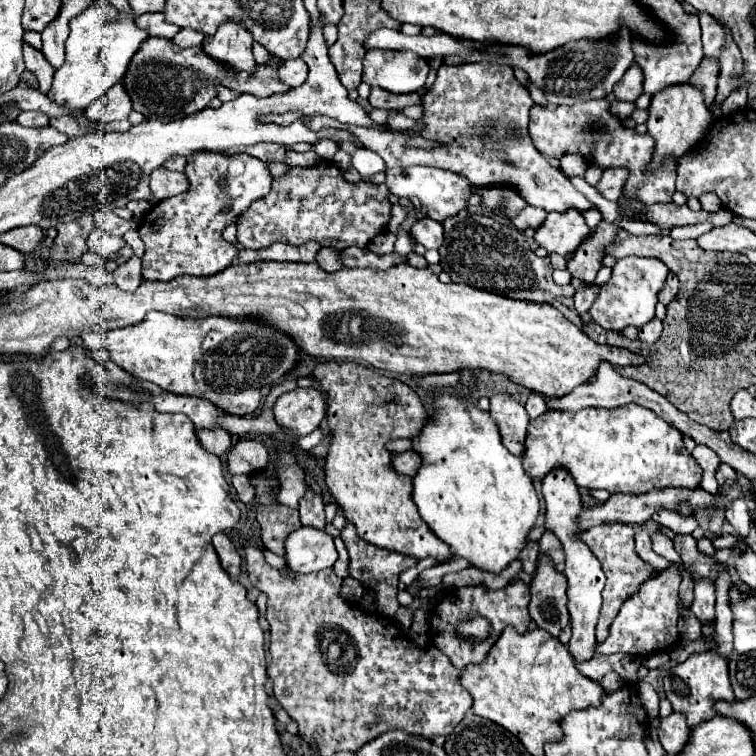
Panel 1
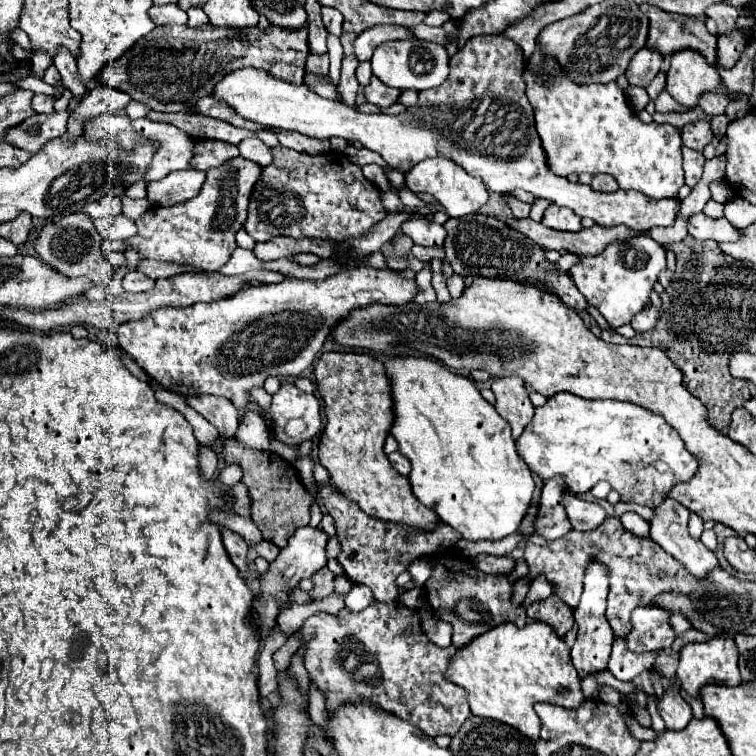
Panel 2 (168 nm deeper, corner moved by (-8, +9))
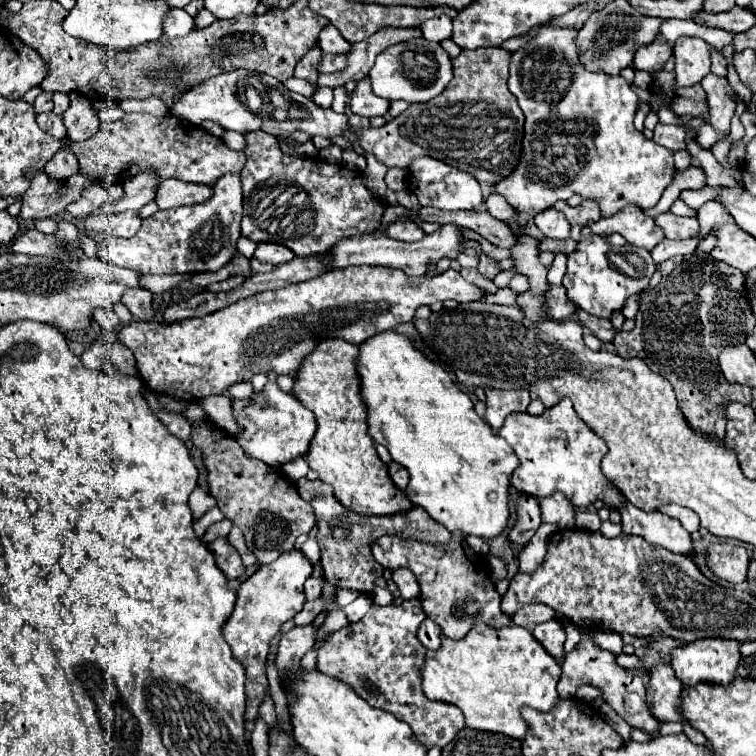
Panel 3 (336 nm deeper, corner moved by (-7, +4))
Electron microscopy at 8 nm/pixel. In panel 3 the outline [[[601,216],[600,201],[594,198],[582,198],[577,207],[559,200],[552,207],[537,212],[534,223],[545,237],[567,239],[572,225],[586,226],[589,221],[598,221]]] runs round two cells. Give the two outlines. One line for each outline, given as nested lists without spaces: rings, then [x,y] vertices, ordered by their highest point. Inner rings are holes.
[[[582,198],[577,207],[571,207],[566,201],[559,200],[553,204],[552,208],[561,211],[571,226],[586,226],[589,221],[598,221],[598,218],[602,216],[600,201],[594,198]]]
[[[550,207],[537,212],[534,223],[545,237],[552,239],[567,239],[570,237],[571,224],[567,221],[565,215],[561,211],[556,211],[555,208]]]

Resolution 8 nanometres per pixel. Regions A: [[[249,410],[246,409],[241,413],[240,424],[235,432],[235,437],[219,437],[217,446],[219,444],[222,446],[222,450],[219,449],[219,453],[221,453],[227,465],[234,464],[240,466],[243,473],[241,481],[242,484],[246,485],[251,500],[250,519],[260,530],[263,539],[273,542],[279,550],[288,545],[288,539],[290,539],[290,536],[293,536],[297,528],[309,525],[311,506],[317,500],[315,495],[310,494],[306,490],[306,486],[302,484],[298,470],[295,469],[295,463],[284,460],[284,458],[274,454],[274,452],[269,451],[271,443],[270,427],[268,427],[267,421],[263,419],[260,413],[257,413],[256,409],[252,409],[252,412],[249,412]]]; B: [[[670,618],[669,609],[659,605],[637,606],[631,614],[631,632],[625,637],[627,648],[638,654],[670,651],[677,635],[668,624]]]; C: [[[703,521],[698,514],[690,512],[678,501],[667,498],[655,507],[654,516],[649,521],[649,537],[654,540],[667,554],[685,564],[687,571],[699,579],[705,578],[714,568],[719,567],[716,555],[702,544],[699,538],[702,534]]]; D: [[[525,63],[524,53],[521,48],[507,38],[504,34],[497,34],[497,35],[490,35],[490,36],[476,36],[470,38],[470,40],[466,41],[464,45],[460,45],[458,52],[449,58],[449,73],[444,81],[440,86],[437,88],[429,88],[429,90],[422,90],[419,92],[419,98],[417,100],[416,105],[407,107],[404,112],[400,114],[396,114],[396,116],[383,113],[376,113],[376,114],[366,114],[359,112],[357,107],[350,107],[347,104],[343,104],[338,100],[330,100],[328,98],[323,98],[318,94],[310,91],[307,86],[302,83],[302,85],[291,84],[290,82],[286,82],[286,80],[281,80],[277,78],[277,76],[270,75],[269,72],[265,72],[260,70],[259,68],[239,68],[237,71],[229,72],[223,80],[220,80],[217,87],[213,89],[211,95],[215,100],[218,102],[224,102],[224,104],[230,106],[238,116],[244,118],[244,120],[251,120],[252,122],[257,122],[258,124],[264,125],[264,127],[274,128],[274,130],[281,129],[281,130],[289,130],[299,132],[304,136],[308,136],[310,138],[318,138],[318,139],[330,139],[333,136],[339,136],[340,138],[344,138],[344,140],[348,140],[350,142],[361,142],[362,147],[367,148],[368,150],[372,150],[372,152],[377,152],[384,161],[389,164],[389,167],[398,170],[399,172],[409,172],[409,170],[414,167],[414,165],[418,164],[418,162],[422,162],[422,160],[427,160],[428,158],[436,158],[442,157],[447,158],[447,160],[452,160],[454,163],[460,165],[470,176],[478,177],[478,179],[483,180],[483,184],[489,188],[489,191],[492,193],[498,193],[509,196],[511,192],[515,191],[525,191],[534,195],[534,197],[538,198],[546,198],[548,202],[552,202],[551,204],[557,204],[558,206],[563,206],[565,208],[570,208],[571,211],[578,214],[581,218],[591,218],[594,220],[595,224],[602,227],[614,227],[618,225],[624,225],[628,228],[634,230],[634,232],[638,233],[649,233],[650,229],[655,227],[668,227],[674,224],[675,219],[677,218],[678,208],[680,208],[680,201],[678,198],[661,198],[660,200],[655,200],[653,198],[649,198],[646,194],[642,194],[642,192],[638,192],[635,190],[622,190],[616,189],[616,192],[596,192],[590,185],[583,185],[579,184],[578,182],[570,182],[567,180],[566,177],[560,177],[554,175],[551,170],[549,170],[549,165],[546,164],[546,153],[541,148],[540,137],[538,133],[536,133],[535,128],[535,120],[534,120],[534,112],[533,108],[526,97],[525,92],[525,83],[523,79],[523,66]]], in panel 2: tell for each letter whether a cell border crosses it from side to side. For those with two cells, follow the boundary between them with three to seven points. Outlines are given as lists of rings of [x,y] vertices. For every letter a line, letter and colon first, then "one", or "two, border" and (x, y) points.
A: two, border (235, 436), (248, 448), (268, 451)
B: one
C: two, border (690, 512), (688, 531), (698, 539)
D: one

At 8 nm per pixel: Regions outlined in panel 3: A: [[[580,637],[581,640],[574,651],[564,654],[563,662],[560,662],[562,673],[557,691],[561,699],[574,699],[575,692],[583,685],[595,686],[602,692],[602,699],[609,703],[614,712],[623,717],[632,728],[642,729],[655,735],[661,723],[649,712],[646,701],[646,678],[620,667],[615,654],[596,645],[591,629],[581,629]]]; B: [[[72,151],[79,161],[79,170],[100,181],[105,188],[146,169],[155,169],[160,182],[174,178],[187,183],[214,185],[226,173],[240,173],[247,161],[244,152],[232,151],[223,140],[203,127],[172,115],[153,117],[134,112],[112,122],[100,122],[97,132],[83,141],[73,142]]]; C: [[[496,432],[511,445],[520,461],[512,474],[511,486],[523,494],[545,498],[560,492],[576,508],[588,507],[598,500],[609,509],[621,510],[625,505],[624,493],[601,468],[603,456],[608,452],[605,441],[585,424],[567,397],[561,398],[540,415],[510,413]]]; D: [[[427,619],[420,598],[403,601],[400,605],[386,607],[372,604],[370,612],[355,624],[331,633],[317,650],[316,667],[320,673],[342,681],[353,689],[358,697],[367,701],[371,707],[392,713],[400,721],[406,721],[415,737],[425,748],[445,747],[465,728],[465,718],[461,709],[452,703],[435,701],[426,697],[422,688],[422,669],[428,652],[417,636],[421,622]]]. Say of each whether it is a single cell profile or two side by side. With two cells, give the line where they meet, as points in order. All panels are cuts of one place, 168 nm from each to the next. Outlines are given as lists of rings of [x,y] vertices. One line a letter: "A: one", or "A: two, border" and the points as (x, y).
A: one
B: one
C: one
D: one

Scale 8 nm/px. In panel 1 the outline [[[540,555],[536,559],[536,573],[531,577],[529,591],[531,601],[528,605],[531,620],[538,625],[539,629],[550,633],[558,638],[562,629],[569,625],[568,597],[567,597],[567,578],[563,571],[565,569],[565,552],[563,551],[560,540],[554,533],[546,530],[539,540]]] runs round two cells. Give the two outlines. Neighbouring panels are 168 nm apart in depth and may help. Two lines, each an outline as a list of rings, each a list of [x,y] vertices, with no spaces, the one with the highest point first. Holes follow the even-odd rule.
[[[546,530],[540,537],[539,545],[540,554],[545,553],[545,555],[550,556],[551,560],[554,560],[555,569],[563,572],[565,569],[565,552],[556,535]]]
[[[541,553],[536,559],[536,573],[531,577],[529,584],[531,601],[528,611],[531,620],[538,625],[539,629],[544,629],[556,638],[560,636],[562,629],[569,625],[567,587],[565,574],[555,569],[554,560],[551,560],[550,556]]]

